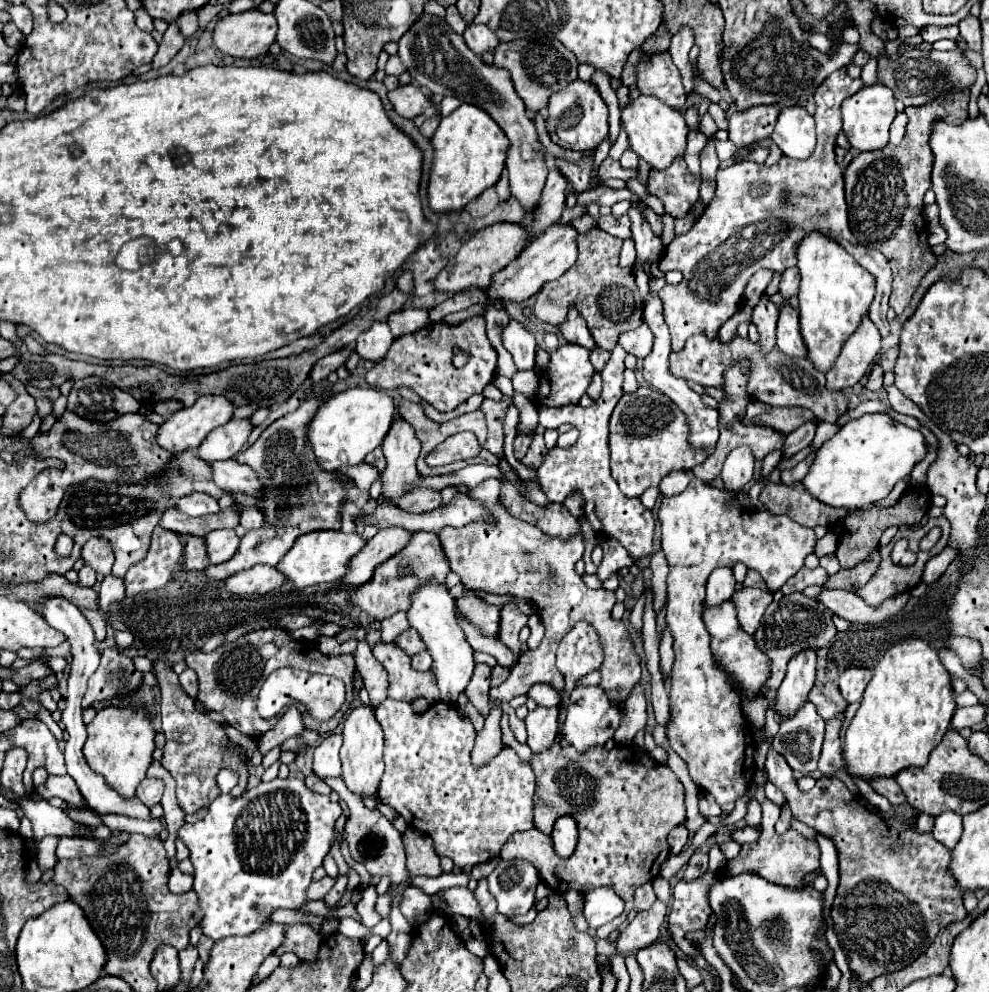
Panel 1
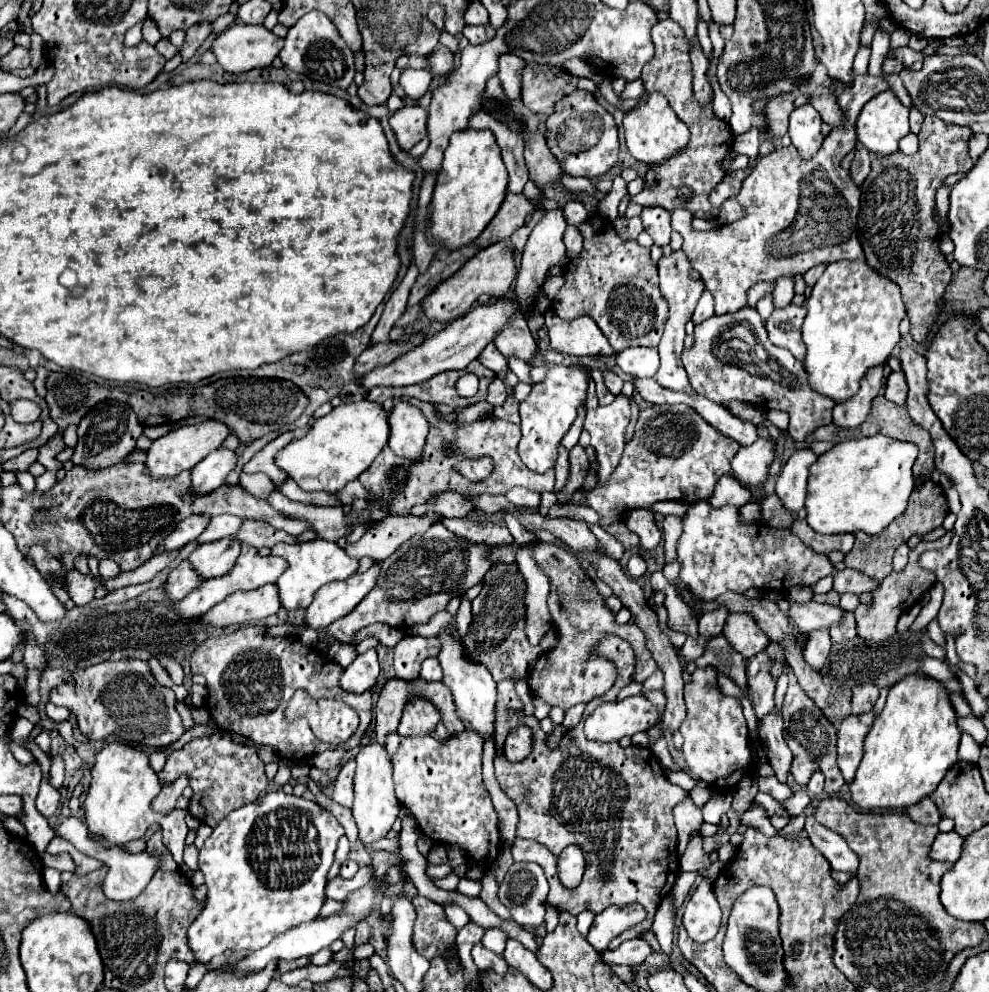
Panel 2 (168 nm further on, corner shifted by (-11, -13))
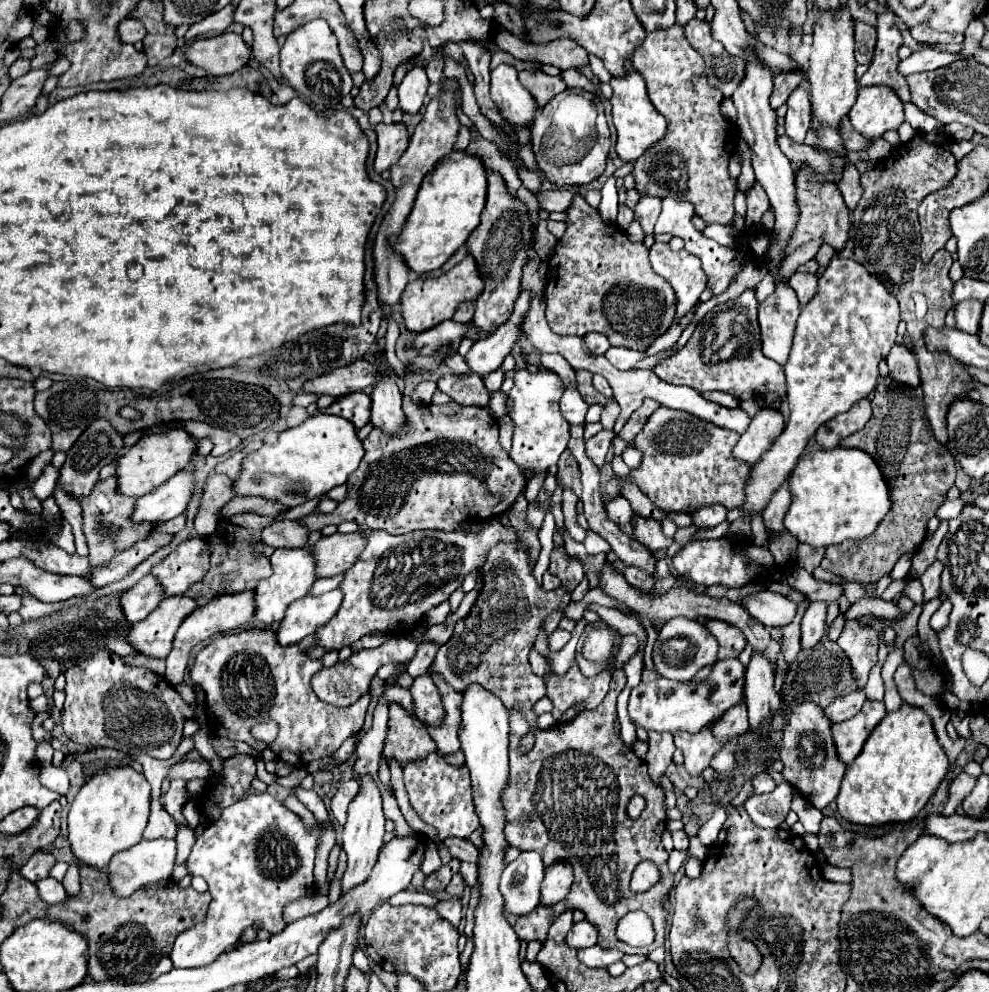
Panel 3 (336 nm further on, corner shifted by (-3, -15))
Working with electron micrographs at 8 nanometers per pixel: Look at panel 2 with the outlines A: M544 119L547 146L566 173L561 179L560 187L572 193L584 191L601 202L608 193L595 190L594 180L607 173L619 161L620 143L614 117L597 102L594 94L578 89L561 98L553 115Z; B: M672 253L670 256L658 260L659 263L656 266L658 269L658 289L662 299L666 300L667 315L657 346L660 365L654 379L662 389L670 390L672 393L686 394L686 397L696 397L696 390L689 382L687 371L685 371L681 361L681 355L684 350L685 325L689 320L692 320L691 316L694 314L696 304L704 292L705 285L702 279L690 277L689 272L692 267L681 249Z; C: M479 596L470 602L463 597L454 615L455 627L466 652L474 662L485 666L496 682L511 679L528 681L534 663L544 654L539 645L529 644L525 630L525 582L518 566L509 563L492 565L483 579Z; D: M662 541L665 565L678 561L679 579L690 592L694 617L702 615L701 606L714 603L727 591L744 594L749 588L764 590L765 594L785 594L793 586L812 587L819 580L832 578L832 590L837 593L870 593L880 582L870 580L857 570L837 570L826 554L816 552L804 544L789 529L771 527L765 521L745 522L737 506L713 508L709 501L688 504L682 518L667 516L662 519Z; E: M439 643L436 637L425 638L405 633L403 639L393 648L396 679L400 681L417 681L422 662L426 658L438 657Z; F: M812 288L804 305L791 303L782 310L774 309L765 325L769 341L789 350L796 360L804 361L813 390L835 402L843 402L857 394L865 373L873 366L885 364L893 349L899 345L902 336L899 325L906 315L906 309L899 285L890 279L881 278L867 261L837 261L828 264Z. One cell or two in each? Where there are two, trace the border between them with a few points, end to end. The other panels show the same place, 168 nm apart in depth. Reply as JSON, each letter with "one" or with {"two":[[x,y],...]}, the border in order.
{"A":{"two":[[566,174],[571,176],[583,175],[593,180]]},"B":"one","C":{"two":[[472,602],[471,620],[463,638]]},"D":{"two":[[682,519],[681,532],[675,545],[678,560]]},"E":"one","F":{"two":[[804,305],[806,313],[801,325],[801,338],[805,346],[804,360]]}}

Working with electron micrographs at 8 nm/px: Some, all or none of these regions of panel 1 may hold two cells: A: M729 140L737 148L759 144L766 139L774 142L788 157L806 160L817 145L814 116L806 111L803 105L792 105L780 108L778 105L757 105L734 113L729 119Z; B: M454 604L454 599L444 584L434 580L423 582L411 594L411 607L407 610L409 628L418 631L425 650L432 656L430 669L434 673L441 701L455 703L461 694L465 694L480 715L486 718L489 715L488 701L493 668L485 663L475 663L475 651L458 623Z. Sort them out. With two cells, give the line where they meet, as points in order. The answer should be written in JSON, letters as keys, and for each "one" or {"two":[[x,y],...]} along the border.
{"A":{"two":[[781,108],[775,123],[769,138]]},"B":{"two":[[476,663],[470,680],[465,687],[465,693]]}}

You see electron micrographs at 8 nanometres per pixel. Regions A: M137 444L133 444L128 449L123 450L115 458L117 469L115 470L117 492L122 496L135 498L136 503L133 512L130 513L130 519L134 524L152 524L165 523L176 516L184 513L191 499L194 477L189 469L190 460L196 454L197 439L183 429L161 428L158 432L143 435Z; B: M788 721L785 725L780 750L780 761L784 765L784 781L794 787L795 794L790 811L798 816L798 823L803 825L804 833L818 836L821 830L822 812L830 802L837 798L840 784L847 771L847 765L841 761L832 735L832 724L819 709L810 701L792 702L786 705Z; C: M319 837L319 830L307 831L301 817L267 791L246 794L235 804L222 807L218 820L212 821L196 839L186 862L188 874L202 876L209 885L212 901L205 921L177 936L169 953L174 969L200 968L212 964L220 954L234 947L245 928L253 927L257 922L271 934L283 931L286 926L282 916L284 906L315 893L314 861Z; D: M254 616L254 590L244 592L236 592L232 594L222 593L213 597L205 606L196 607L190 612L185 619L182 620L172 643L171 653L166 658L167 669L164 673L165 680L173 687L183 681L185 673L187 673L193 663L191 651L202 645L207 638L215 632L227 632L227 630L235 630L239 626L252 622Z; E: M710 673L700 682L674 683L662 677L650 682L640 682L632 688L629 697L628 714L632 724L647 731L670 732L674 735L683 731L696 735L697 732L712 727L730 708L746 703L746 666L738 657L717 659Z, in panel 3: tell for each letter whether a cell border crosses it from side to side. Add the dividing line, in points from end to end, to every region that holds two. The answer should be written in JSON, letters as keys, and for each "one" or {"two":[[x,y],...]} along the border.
{"A":{"two":[[188,468],[177,471],[158,486],[135,498]]},"B":{"two":[[797,794],[799,793],[812,805],[821,810]]},"C":"one","D":"one","E":"one"}

